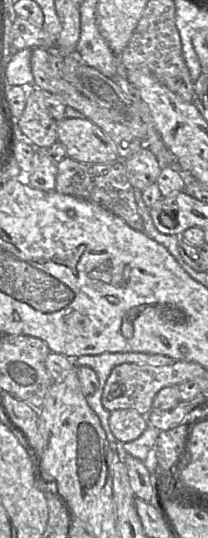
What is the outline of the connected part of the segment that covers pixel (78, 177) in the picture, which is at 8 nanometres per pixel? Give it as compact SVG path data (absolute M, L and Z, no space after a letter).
M66 157L58 163L55 191L96 203L122 218L131 228L143 231L143 218L130 183L124 159L109 163L85 163Z

